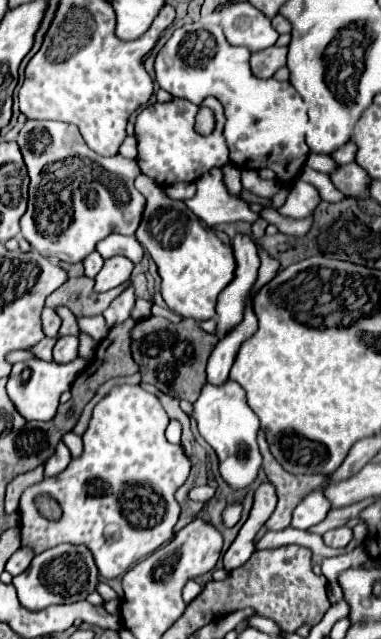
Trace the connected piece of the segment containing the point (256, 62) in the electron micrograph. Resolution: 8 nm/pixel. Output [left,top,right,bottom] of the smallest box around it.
[251,46,287,78]

